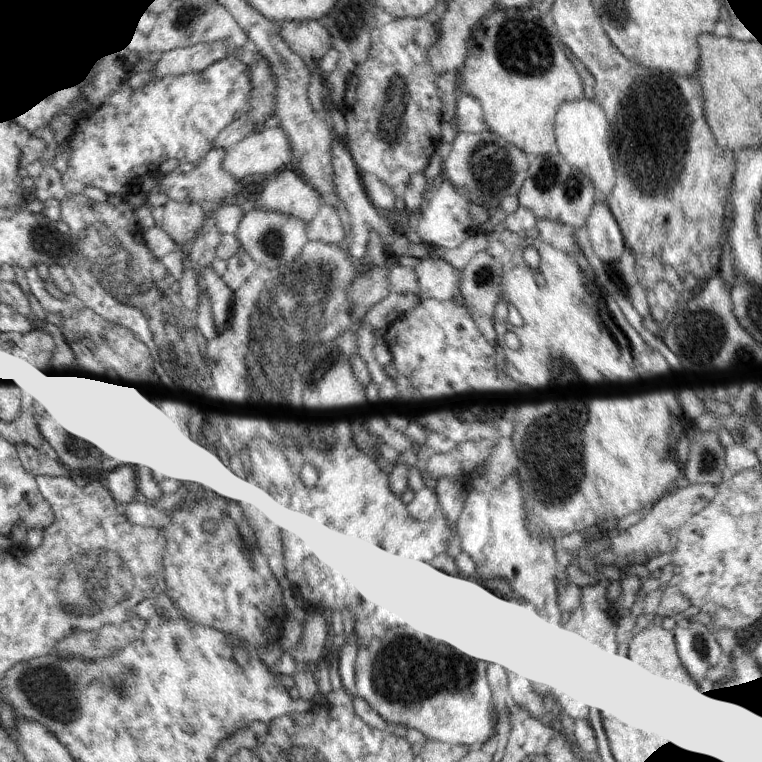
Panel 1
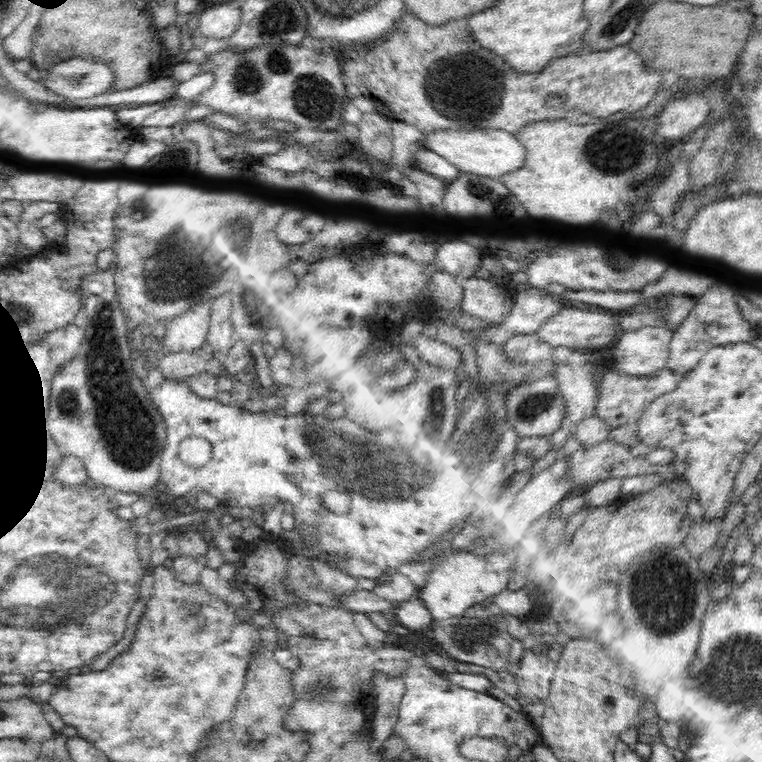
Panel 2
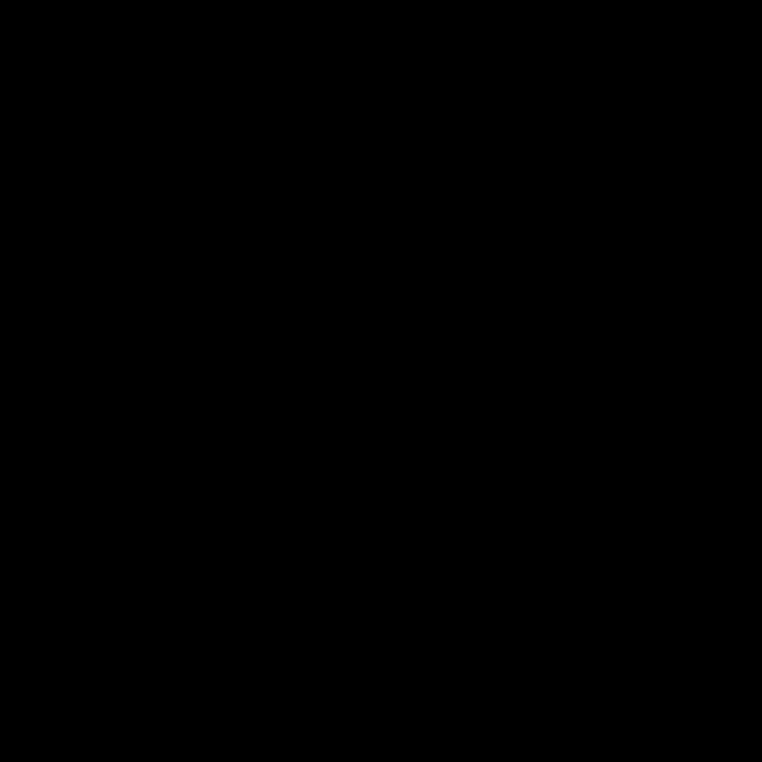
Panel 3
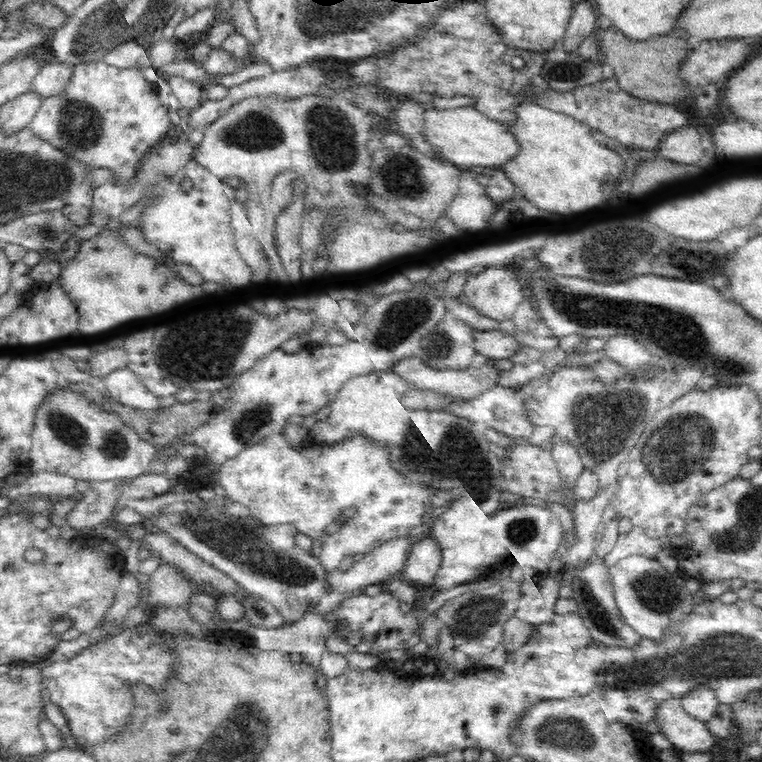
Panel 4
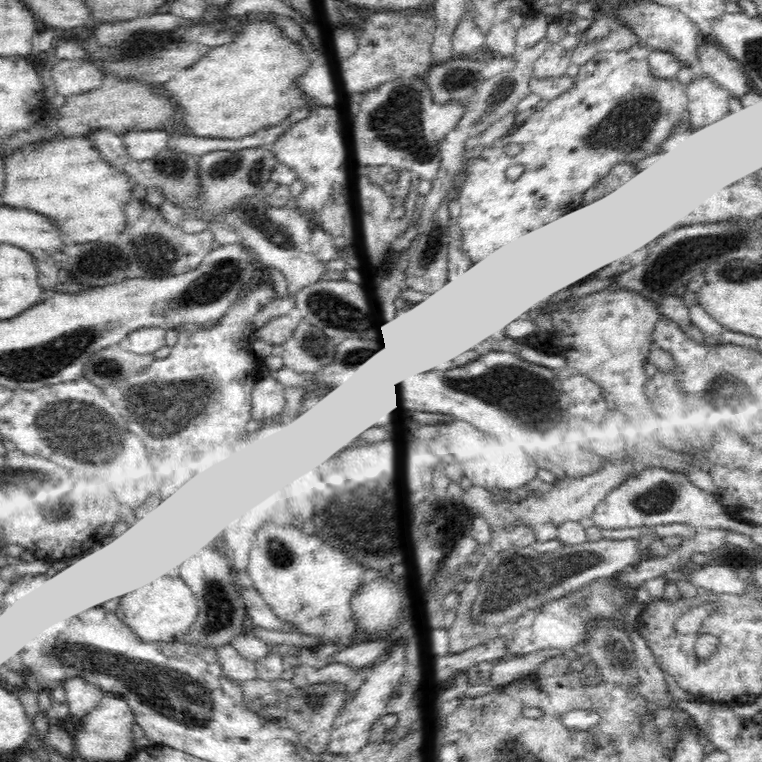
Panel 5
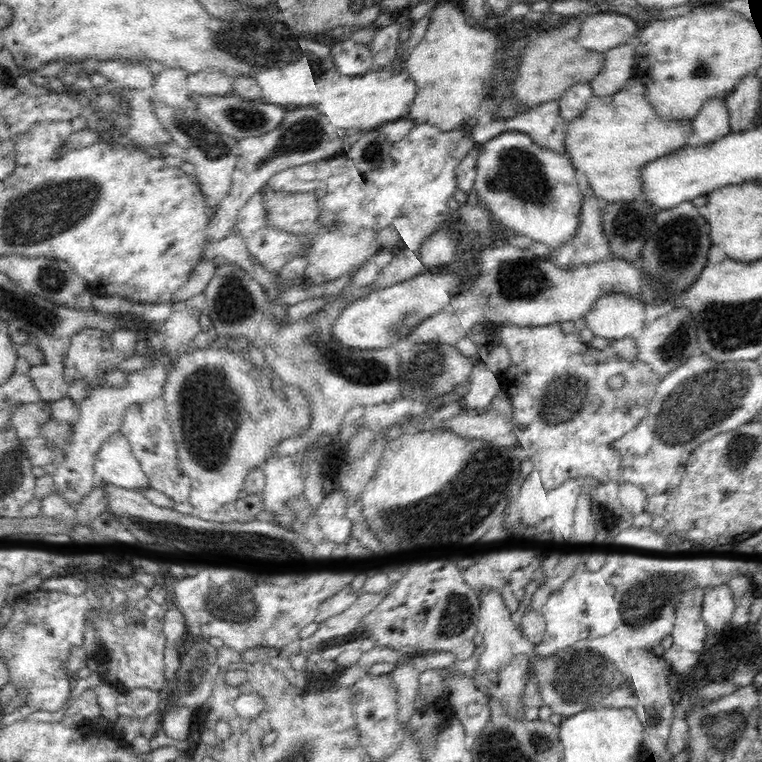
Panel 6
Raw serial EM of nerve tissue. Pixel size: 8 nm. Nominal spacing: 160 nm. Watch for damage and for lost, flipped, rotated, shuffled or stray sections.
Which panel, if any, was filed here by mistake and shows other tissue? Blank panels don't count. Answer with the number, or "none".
none

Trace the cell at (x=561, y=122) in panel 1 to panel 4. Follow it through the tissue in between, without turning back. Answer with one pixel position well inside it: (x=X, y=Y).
(x=465, y=138)

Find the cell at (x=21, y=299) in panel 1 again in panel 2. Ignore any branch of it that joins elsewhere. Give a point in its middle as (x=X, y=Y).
(x=590, y=699)

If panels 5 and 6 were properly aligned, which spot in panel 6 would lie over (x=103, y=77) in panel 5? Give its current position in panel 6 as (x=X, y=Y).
(x=581, y=38)

